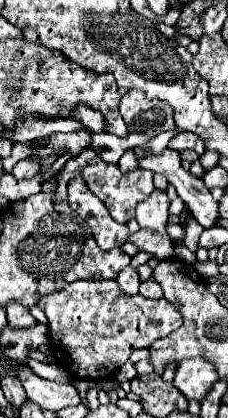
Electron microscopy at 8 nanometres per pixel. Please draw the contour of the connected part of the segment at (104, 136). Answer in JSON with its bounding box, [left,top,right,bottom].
[91,132,150,164]

